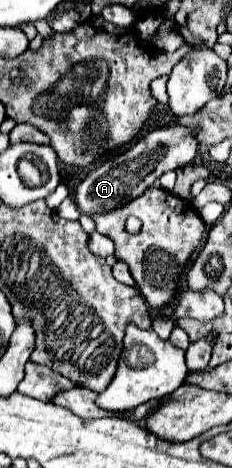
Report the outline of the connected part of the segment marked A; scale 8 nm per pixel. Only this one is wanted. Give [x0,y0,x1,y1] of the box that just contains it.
[73,125,199,215]

